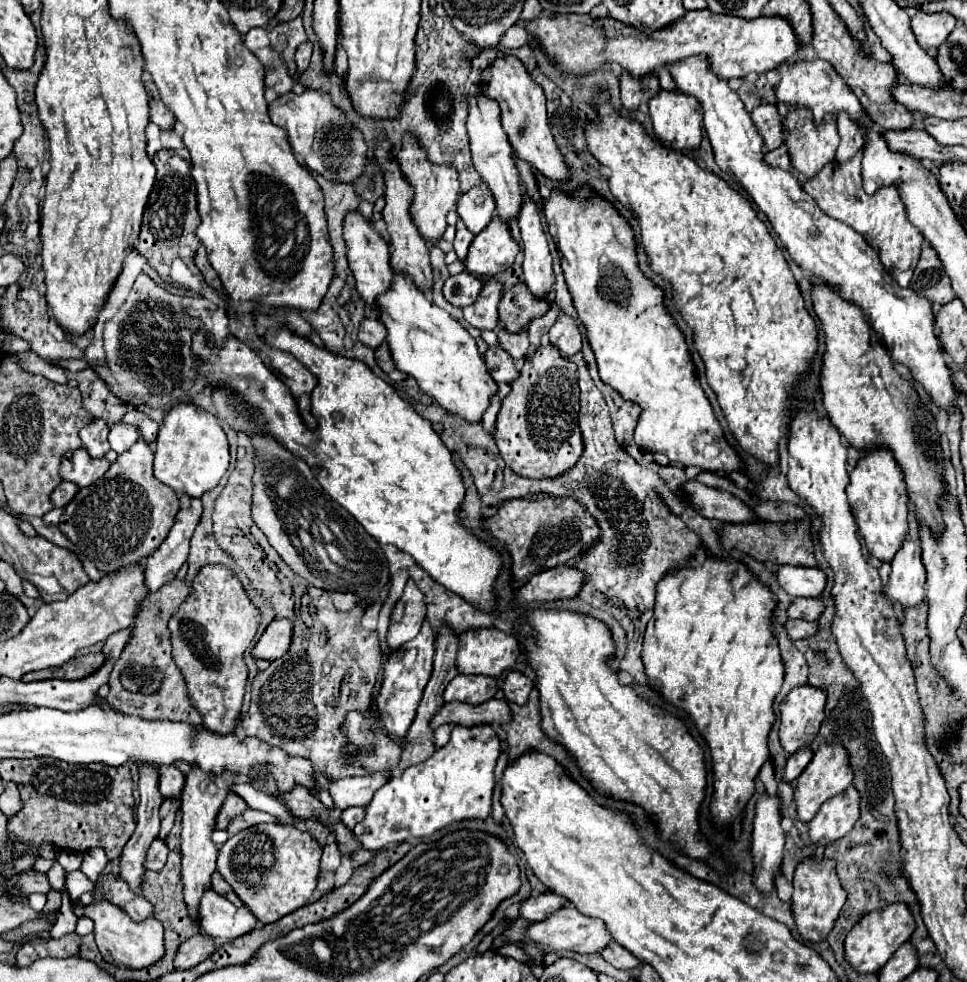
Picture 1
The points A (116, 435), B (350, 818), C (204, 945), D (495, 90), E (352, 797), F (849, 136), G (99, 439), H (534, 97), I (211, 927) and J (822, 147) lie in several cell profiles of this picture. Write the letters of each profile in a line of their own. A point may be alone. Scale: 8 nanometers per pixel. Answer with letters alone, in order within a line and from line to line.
A
B
C
D H
E
F
G
I
J

